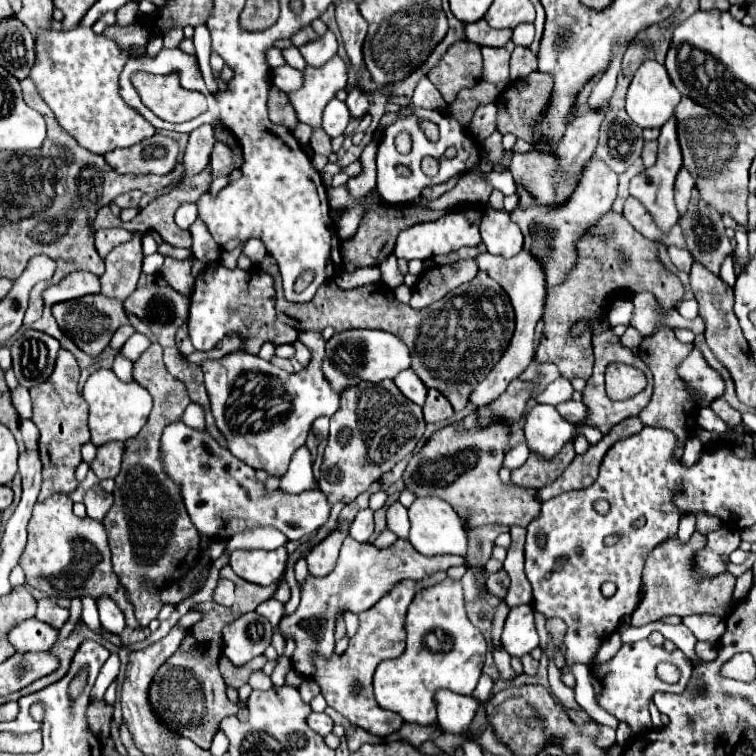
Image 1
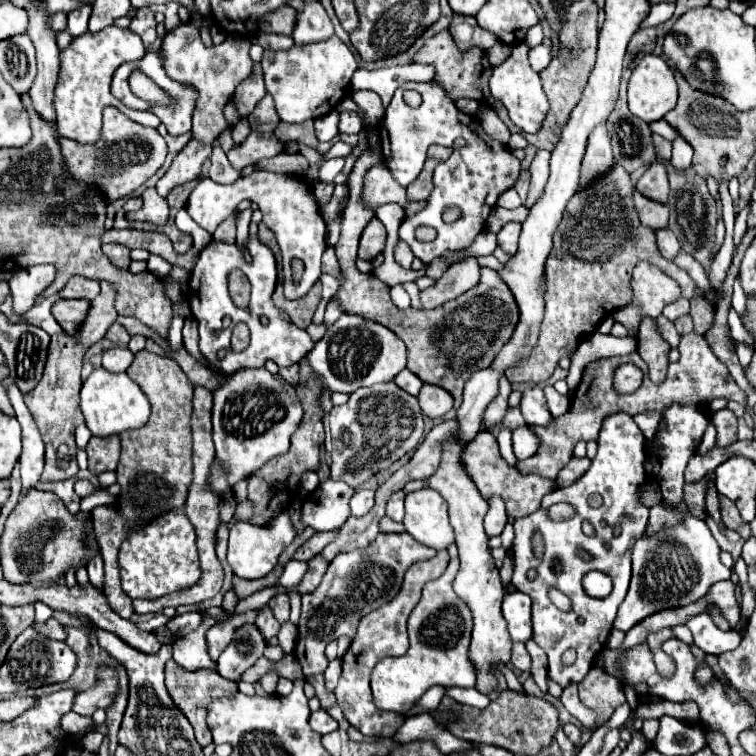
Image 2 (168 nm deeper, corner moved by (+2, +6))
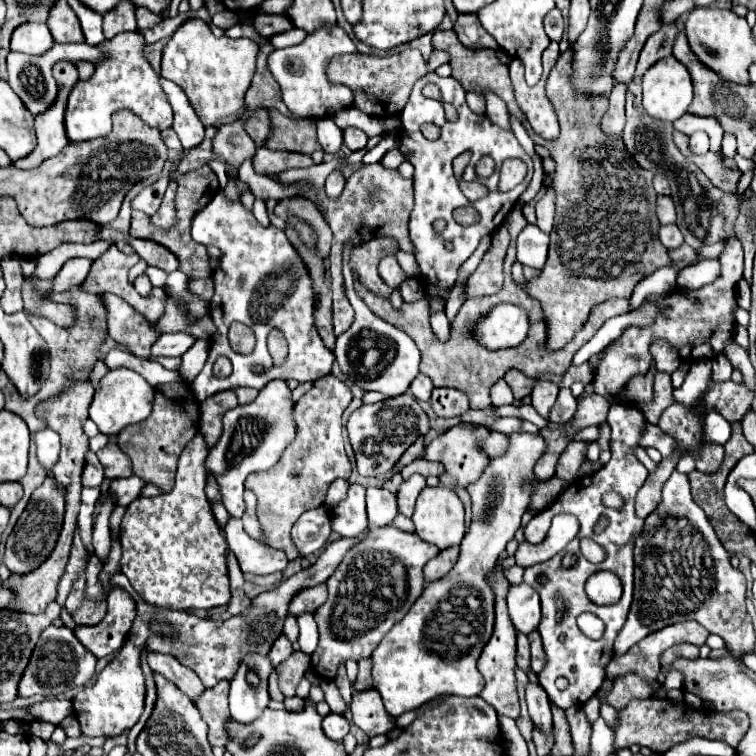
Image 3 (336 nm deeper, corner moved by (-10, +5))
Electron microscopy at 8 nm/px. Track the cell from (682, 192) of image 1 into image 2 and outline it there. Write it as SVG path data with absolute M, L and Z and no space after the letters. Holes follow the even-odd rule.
M676 138L670 162L672 162L674 170L686 170L688 166L692 166L692 146L688 142L684 142L682 138Z

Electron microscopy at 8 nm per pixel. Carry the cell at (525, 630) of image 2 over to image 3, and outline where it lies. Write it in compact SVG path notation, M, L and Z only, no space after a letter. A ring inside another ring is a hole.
M520 583L508 591L508 615L516 631L532 633L540 625L540 597L534 587Z

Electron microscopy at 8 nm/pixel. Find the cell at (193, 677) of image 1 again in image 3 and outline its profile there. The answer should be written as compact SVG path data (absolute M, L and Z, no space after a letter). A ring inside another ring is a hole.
M228 681L218 683L212 691L204 691L204 695L196 701L196 707L202 713L202 719L210 727L210 733L208 733L210 745L224 747L228 743L226 721L230 719L230 711L228 711Z

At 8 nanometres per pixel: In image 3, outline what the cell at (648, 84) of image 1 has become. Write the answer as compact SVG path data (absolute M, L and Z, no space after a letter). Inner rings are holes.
M662 59L644 73L644 109L660 121L680 119L692 101L692 79L686 67L674 59Z

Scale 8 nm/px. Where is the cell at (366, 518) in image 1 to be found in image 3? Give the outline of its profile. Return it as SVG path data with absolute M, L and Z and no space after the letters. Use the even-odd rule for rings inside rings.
M382 487L366 489L366 505L368 505L368 519L372 527L386 527L398 515L396 495Z

